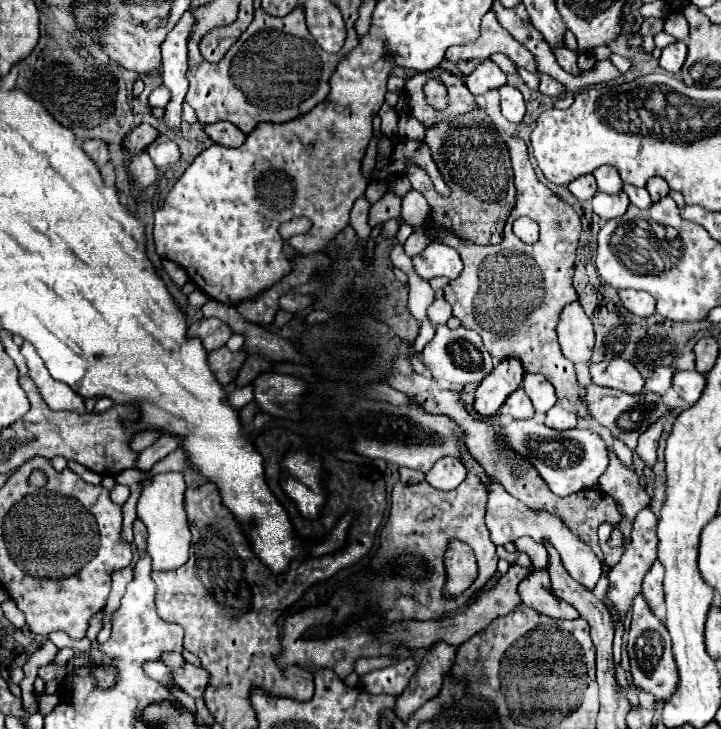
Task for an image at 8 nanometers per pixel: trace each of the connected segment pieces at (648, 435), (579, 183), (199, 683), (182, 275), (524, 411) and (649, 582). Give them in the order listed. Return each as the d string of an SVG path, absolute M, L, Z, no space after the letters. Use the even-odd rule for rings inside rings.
M657 421L639 437L639 445L635 453L643 459L645 467L653 467L657 463L657 441L661 437L661 429L663 429L663 423Z
M583 175L575 181L569 183L569 191L579 199L579 201L585 201L585 199L591 199L595 193L597 193L597 183L595 183L595 177L593 175Z
M185 663L183 667L173 669L171 677L173 677L173 683L179 689L183 689L187 695L191 695L193 699L203 699L203 691L207 689L207 679L209 679L203 667Z
M163 261L163 269L165 269L165 273L175 281L177 287L181 287L181 285L187 281L187 273L185 273L179 265L175 265L175 263L171 263L171 261Z
M519 387L517 391L513 391L507 401L501 405L499 409L501 415L511 415L513 419L531 419L535 415L533 403L531 399L525 395L525 391Z
M655 561L643 579L643 595L651 609L663 603L663 565Z

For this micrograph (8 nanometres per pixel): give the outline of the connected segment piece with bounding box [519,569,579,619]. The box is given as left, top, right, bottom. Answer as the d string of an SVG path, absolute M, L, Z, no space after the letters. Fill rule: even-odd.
M537 569L527 579L523 579L519 585L519 595L525 605L529 605L531 609L547 617L553 617L553 619L577 619L579 617L579 611L575 611L575 607L571 607L569 603L563 603L561 599L553 595L547 571Z

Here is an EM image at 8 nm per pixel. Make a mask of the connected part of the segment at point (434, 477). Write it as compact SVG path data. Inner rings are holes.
M443 457L439 459L431 471L427 473L427 483L439 491L451 491L455 487L459 487L466 477L466 468L459 461L453 457Z

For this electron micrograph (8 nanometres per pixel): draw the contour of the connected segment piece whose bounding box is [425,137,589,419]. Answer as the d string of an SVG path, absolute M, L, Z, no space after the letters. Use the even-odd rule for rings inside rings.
M519 137L507 139L507 147L511 153L511 163L513 163L513 171L515 171L517 201L515 201L511 215L507 217L503 241L499 245L493 245L493 247L491 245L475 245L471 241L459 241L457 237L453 237L453 233L445 229L425 229L425 235L431 241L453 247L465 263L461 277L455 281L449 281L443 287L443 295L445 295L447 303L453 307L453 315L463 321L463 327L473 329L483 337L485 349L493 357L497 357L497 359L519 357L523 361L527 373L545 375L547 381L551 381L551 385L555 387L557 397L559 399L565 397L567 401L571 401L577 407L577 415L581 419L589 419L589 409L583 403L583 387L577 383L573 363L561 353L561 347L557 343L557 333L555 333L555 325L559 321L561 309L567 303L577 299L577 293L573 289L573 261L575 261L575 247L577 247L579 233L581 233L581 221L579 221L579 215L571 207L567 207L567 203L563 203L559 197L555 197L555 193L551 193L543 183L539 183L537 175L533 173L531 163L529 163L527 145L523 143L523 139L519 139ZM523 215L531 217L541 227L539 241L533 245L523 243L511 231L513 221L523 217Z

